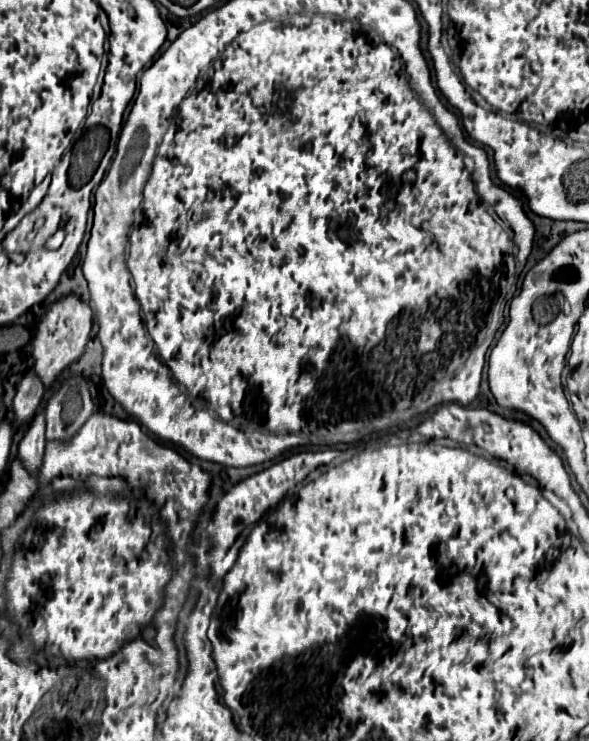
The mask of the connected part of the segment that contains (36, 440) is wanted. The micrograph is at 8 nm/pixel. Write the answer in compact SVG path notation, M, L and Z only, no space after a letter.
M40 410L36 418L32 418L32 422L28 424L26 434L18 444L18 456L20 460L24 460L26 468L30 470L36 470L42 460L44 444L46 444L44 432L46 432L46 418L44 418L44 410Z

